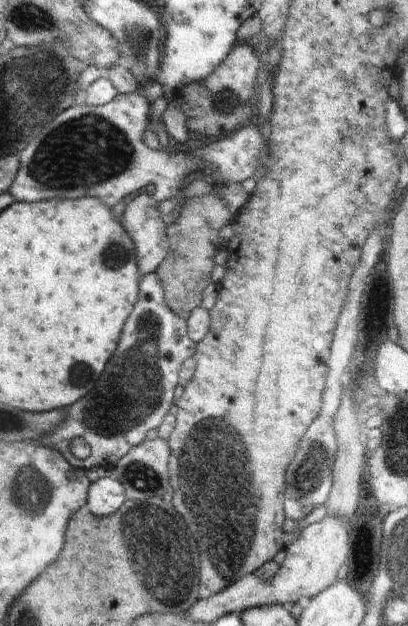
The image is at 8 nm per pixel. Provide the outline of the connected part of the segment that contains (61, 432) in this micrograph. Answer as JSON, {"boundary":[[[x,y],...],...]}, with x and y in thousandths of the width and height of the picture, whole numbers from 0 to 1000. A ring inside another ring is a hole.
{"boundary":[[[382,435],[348,439],[341,449],[338,481],[304,514],[284,561],[265,577],[260,589],[245,597],[240,612],[221,628],[211,628],[186,644],[157,653],[162,663],[152,676],[145,676],[120,696],[96,703],[93,709],[147,720],[176,746],[206,754],[218,749],[240,749],[240,746],[267,749],[324,714],[358,703],[358,692],[368,685],[392,681],[417,650],[431,642],[439,628],[441,585],[456,573],[473,570],[478,554],[480,548],[466,542],[458,527],[458,511],[431,503],[404,482],[404,458],[390,439]],[[181,698],[206,701],[223,717],[218,730],[208,735],[194,735],[172,722],[172,704]]]}

